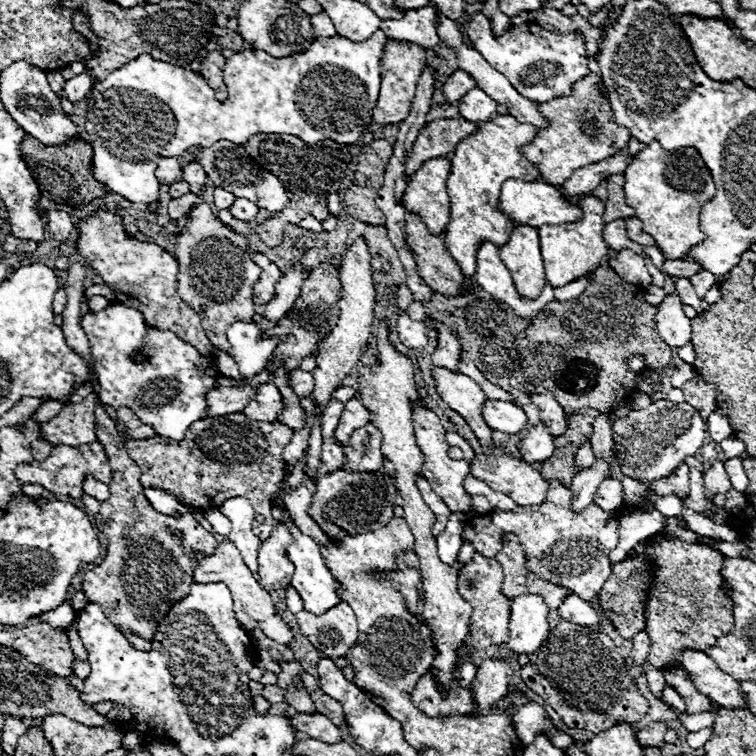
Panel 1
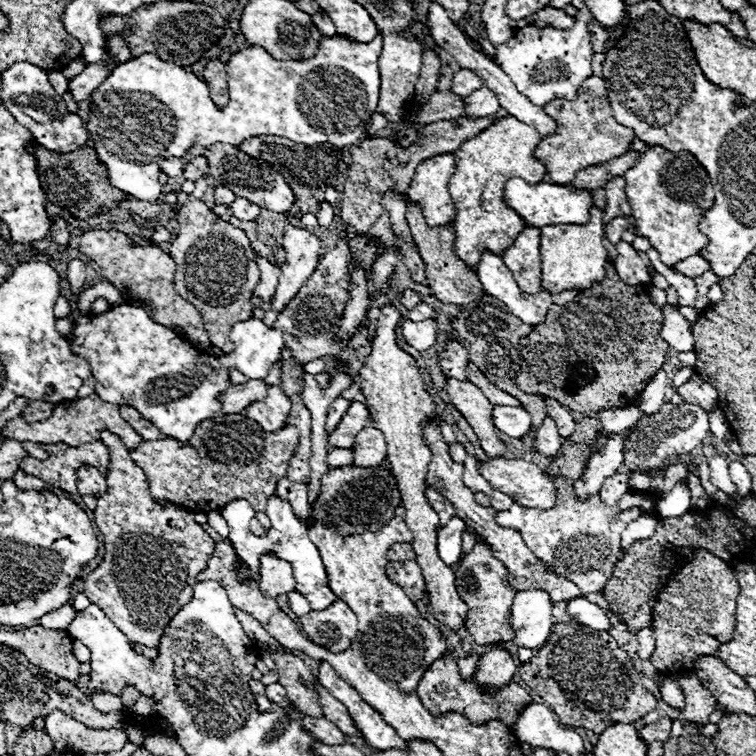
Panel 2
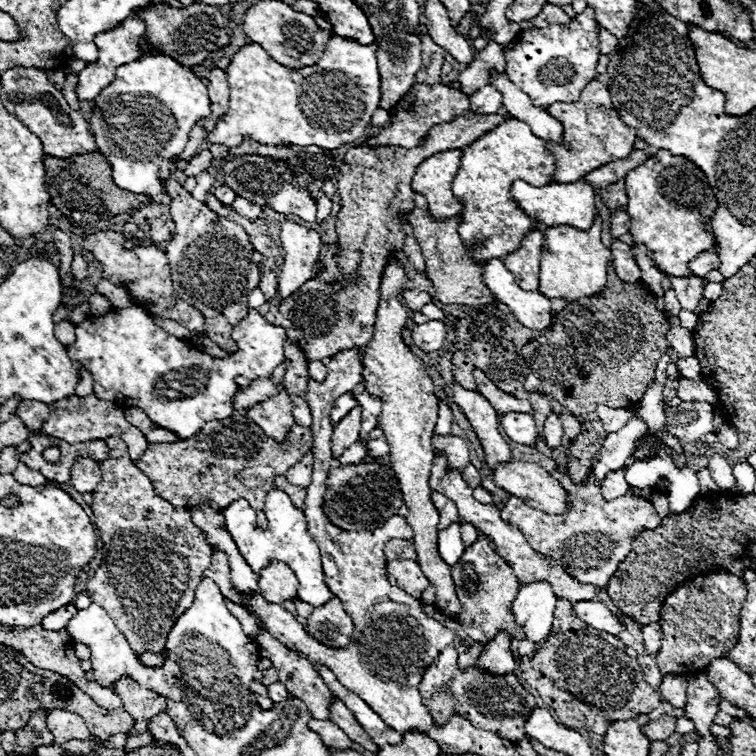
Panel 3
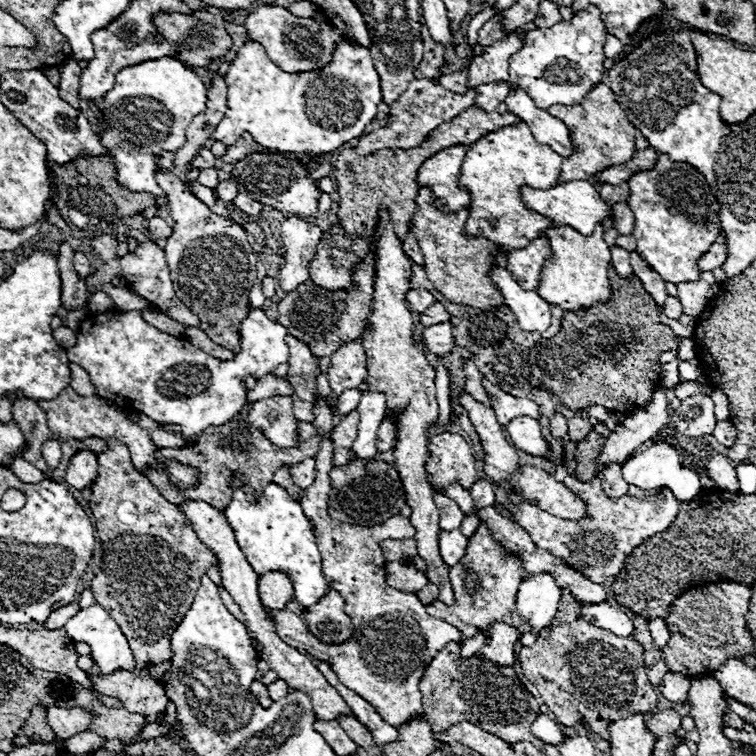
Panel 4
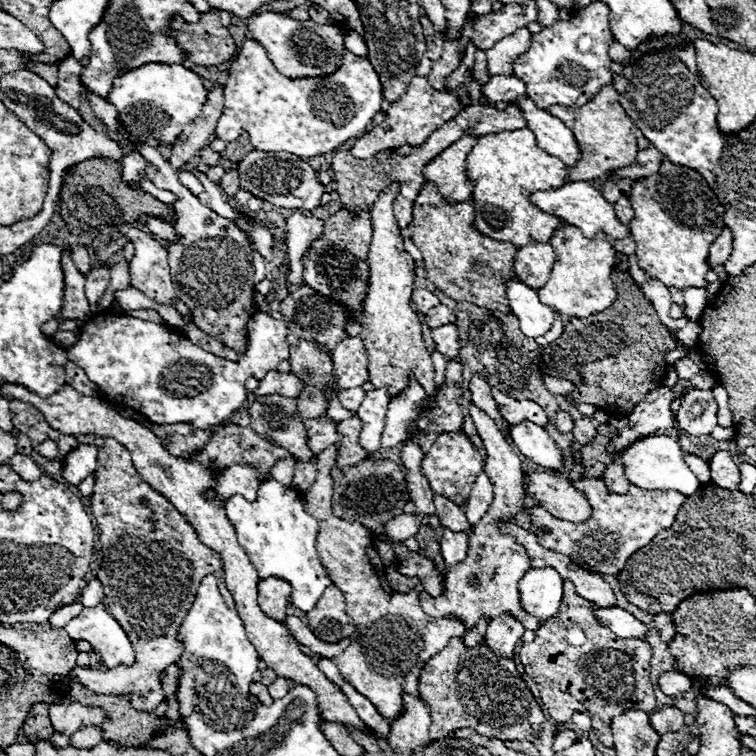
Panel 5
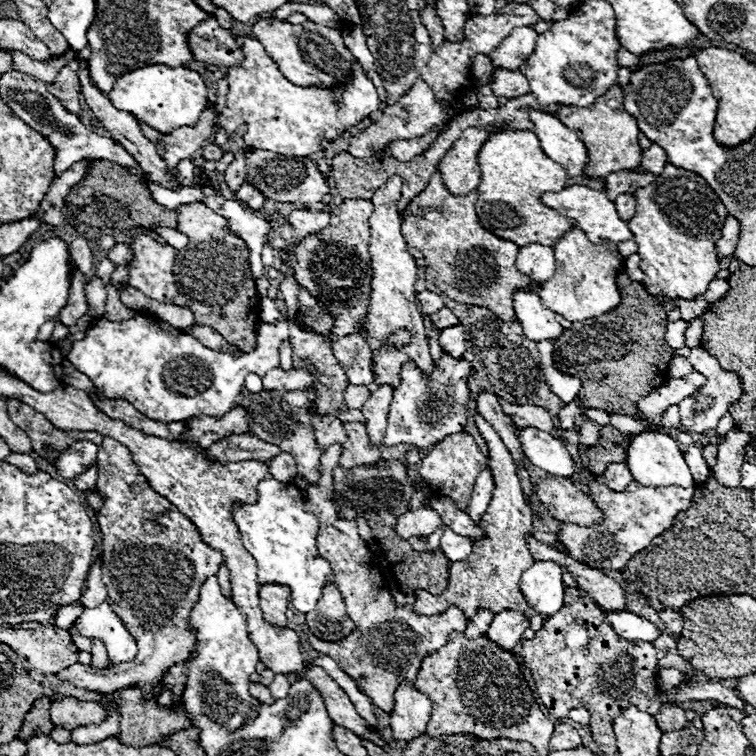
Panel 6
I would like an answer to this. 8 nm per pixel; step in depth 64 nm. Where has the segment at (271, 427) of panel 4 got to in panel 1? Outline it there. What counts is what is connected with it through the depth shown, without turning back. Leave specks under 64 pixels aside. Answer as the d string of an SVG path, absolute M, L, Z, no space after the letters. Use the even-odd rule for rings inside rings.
M264 382L256 386L254 400L250 400L242 412L258 422L276 422L276 416L282 408L284 406L278 388L272 382Z

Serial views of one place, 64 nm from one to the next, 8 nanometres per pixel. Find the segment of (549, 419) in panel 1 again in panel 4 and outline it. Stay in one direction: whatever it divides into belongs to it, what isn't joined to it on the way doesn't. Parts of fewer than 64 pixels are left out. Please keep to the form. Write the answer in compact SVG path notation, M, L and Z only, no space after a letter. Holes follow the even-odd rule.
M580 416L568 418L568 438L574 440L574 442L582 440L590 432L590 428L592 428L592 424L588 420L580 418Z

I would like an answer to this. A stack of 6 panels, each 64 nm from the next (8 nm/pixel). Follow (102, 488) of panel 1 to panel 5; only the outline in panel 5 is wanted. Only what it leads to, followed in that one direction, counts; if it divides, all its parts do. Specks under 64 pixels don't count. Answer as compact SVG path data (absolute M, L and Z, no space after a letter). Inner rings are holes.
M94 446L74 448L74 452L70 452L68 458L64 460L64 478L70 484L78 486L86 476L94 474L96 456L98 456L98 448L94 448Z

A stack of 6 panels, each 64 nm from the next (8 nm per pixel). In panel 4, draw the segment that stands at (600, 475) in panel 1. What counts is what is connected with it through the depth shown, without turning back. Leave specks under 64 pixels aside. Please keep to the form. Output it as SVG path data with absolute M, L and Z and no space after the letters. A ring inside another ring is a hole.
M656 390L652 394L652 400L648 402L648 410L636 408L622 426L618 426L610 436L606 438L606 444L598 456L600 472L612 464L624 464L646 440L654 438L658 430L670 424L668 416L668 398L664 390Z

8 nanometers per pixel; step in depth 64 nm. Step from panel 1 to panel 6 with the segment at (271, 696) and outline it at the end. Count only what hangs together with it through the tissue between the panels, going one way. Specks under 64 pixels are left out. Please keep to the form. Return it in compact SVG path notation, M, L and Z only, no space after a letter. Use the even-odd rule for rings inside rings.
M278 674L268 688L270 688L270 694L272 694L276 700L278 700L278 698L286 698L288 688L290 688L290 682L288 682L288 678L286 678L284 674Z

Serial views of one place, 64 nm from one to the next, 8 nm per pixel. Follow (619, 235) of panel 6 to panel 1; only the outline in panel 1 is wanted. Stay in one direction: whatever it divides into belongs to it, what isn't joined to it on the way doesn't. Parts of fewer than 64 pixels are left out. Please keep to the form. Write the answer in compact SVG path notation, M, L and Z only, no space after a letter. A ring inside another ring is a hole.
M506 180L500 190L498 208L506 212L508 218L512 218L516 224L526 224L532 228L540 228L542 224L566 224L580 218L580 210L570 204L570 198L562 196L558 186L546 184L542 180L536 182L522 182L522 180Z

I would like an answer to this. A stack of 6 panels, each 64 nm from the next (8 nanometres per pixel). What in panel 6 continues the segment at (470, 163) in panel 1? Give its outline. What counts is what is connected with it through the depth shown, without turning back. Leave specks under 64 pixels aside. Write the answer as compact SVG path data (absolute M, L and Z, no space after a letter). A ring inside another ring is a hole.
M532 130L498 132L492 134L478 150L480 184L476 216L480 224L502 240L510 240L516 246L526 246L532 242L554 244L562 234L574 228L574 222L540 202L542 192L554 192L568 184L566 170L550 160Z

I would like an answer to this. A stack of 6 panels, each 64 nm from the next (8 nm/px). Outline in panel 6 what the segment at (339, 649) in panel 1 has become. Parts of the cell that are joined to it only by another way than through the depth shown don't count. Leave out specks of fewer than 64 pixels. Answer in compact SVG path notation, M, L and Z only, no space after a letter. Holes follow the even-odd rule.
M326 584L316 608L306 614L306 624L308 630L324 642L338 642L354 630L354 622L346 614L344 598L336 584Z

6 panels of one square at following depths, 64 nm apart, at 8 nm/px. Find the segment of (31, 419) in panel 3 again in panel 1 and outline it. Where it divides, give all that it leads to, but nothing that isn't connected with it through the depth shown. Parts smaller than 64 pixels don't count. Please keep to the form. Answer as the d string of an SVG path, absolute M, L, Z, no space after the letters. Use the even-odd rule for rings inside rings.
M48 400L48 402L44 402L44 404L38 408L38 412L32 416L32 420L36 420L36 422L48 422L48 420L54 418L64 406L66 406L66 402Z

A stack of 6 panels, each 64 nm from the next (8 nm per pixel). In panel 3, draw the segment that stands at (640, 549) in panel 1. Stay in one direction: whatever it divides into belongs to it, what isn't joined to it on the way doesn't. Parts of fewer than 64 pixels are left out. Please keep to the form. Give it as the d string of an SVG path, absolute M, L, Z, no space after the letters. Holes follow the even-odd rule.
M726 570L696 574L670 592L660 608L658 620L662 626L662 646L656 652L656 662L662 674L696 674L710 660L724 656L738 642L740 606L744 598L746 588L742 580Z

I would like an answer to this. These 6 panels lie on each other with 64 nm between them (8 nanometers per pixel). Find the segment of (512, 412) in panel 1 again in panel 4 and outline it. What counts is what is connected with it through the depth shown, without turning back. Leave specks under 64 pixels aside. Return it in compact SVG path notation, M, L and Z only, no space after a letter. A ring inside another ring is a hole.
M518 416L518 418L512 418L504 428L508 430L508 436L516 448L522 448L536 456L544 456L548 452L548 444L542 438L540 426L534 418Z

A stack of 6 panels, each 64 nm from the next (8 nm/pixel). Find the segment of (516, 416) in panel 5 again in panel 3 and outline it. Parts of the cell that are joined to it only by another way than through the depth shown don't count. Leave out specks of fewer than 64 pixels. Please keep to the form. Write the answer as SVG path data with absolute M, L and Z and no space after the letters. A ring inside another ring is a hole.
M474 368L472 374L474 374L474 382L476 382L478 390L482 392L482 396L486 396L490 400L490 404L494 404L496 412L530 412L532 410L528 400L518 400L518 398L498 390L478 368Z

